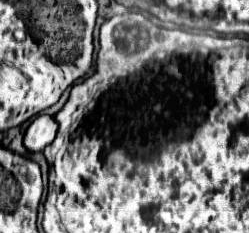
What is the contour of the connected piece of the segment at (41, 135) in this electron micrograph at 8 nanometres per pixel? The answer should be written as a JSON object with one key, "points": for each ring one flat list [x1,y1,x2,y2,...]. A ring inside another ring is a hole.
{"points":[[38,115,24,133,24,147,28,151,42,151,56,137,58,123,50,115]]}

